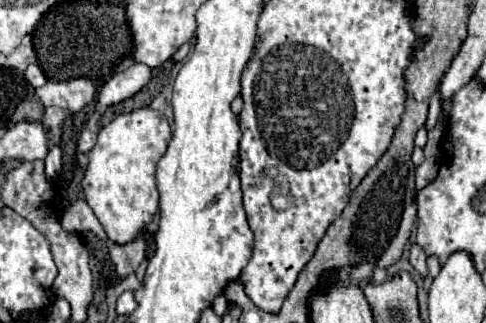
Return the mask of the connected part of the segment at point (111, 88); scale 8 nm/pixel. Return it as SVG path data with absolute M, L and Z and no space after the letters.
M133 63L129 69L115 73L101 89L97 103L101 107L109 107L115 103L121 103L123 99L135 95L143 85L147 85L151 79L151 69L143 63Z

